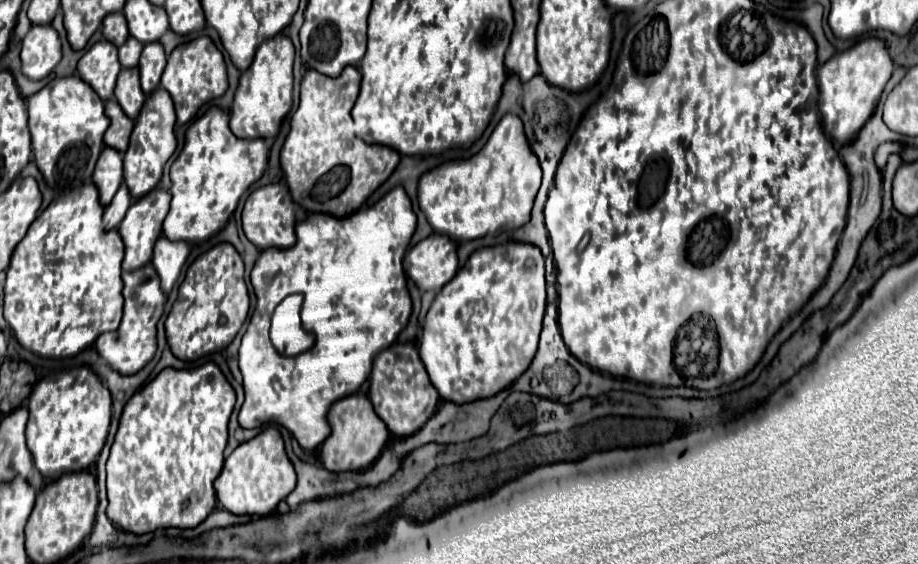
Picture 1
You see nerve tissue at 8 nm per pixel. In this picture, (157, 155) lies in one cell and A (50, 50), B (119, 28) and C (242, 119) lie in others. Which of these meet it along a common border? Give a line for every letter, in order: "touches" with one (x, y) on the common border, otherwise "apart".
A: apart
B: apart
C: apart

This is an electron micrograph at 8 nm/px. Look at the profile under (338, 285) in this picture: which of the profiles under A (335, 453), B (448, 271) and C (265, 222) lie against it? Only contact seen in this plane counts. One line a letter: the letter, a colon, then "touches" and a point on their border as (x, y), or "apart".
A: touches (327, 418)
B: touches (402, 263)
C: touches (284, 247)

